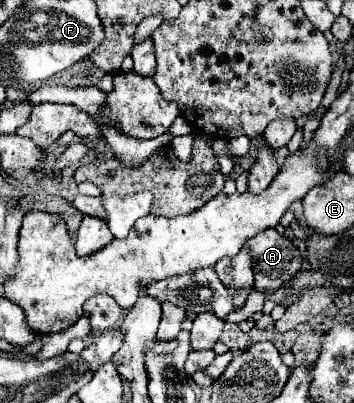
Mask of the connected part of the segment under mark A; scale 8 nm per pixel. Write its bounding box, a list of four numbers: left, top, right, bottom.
[246,229,300,291]

